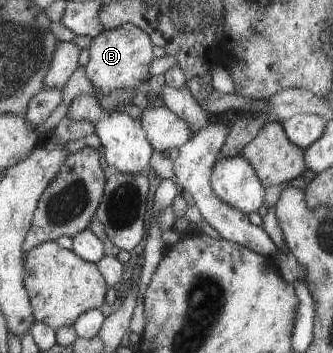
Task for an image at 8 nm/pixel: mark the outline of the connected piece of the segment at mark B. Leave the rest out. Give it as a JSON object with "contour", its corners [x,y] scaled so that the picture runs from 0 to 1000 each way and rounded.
{"contour":[[[378,65],[345,82],[309,85],[276,110],[264,139],[270,167],[255,187],[261,218],[315,269],[345,255],[411,255],[450,218],[459,178],[459,127],[447,96],[405,68]]]}

